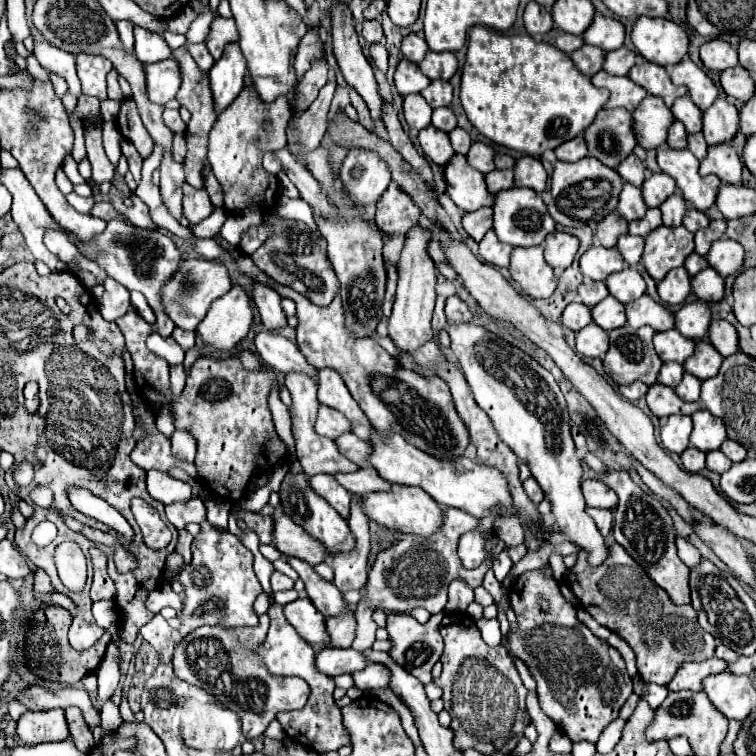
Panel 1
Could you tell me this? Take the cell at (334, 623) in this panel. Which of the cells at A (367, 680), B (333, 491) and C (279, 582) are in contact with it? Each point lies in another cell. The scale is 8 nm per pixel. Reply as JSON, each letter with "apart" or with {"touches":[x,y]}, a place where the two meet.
{"A":"apart","B":"apart","C":"apart"}

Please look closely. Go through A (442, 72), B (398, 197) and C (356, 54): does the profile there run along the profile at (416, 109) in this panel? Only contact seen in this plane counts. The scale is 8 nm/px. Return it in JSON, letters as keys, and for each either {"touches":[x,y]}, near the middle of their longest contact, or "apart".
{"A":"apart","B":"apart","C":"apart"}

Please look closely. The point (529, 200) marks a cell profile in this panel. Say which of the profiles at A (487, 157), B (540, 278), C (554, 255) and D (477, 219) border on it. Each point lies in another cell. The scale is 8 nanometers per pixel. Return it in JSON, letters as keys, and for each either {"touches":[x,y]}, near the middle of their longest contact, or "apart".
{"A":"apart","B":{"touches":[527,246]},"C":{"touches":[547,235]},"D":{"touches":[492,216]}}

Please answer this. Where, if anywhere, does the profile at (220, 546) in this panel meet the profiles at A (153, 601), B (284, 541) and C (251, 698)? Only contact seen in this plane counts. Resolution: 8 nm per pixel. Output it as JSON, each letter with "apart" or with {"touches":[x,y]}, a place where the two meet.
{"A":{"touches":[183,604]},"B":"apart","C":{"touches":[222,625]}}

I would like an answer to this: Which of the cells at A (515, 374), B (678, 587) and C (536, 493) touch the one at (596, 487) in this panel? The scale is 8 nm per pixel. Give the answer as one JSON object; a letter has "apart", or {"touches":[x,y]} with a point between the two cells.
{"A":{"touches":[582,493]},"B":{"touches":[610,488]},"C":"apart"}

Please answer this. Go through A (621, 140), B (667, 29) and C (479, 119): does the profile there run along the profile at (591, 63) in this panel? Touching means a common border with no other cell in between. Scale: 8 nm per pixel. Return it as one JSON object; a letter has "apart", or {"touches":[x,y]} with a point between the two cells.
{"A":"apart","B":"apart","C":{"touches":[577,68]}}

